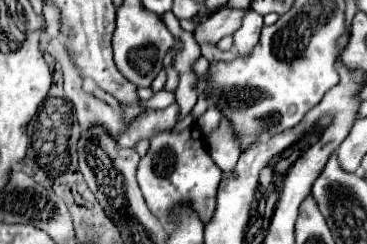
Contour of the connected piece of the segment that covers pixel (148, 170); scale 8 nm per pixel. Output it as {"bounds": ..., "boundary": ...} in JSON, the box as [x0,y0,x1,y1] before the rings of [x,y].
{"bounds":[136,125,222,223],"boundary":[[[190,125],[184,131],[168,129],[160,131],[158,135],[152,135],[150,149],[138,163],[136,179],[150,211],[162,223],[168,221],[168,211],[176,203],[184,201],[190,201],[194,211],[200,215],[200,219],[208,223],[216,205],[216,189],[222,179],[222,171],[208,155],[204,147],[204,135],[198,131],[198,127]]]}

